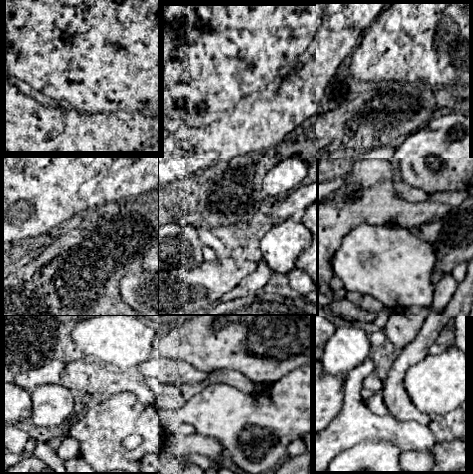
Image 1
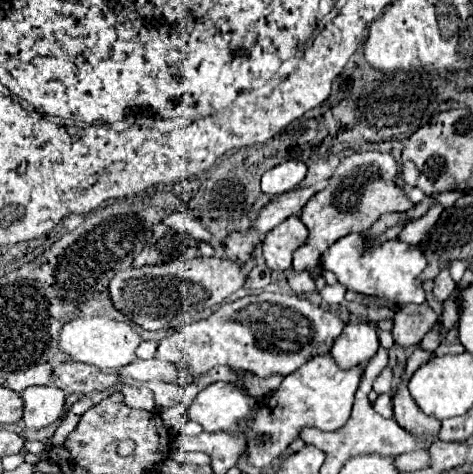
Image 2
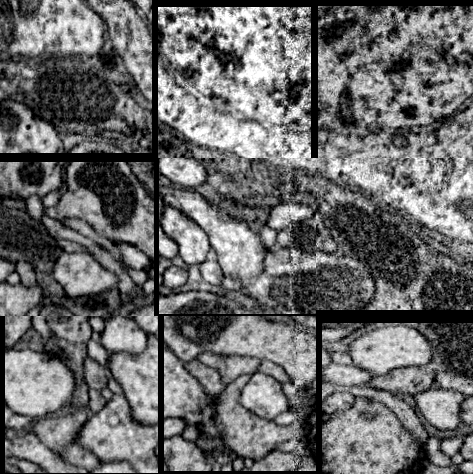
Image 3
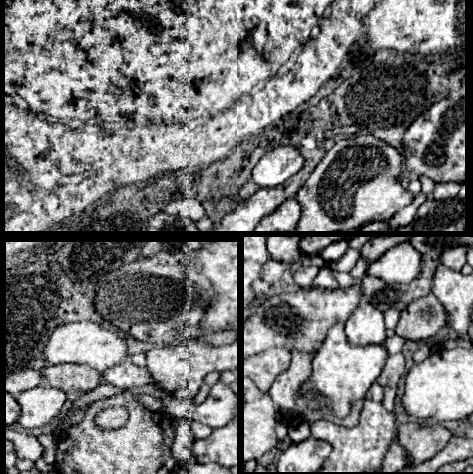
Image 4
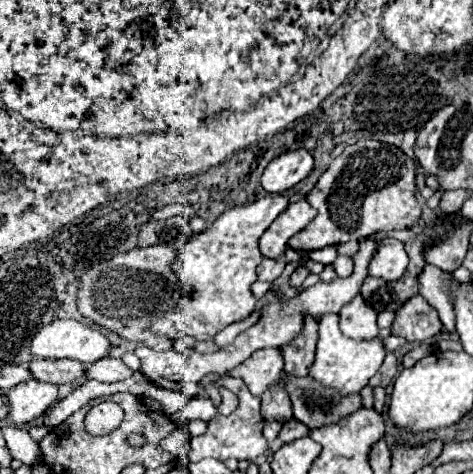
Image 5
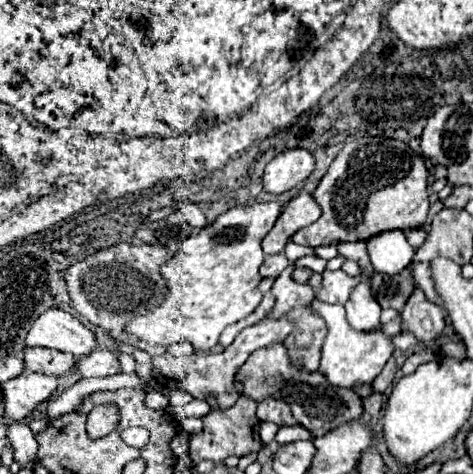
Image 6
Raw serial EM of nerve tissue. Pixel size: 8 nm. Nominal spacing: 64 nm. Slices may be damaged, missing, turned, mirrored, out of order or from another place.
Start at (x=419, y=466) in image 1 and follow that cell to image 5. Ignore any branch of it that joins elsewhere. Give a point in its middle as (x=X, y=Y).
(x=379, y=460)

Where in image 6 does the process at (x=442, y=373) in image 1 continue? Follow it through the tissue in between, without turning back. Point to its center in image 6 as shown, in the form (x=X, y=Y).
(x=425, y=411)

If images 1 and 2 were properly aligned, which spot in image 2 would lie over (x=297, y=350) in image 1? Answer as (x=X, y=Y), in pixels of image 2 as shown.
(x=303, y=351)

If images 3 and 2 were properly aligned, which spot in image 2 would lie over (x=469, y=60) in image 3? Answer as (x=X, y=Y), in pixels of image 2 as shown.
(x=10, y=54)

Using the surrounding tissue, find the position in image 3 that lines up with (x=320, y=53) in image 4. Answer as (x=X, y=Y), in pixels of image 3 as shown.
(x=142, y=55)

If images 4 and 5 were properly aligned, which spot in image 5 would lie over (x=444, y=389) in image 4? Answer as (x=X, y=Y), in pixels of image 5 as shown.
(x=437, y=391)

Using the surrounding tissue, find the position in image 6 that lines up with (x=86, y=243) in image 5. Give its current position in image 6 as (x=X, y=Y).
(x=82, y=237)

